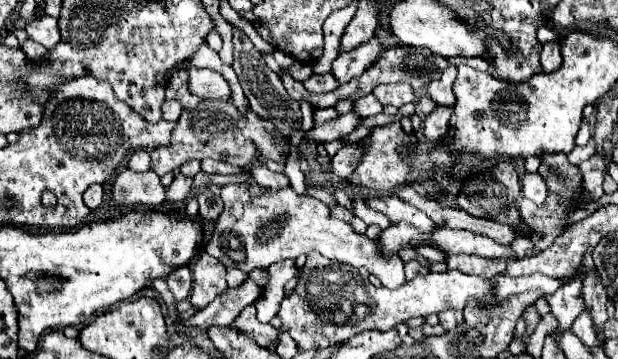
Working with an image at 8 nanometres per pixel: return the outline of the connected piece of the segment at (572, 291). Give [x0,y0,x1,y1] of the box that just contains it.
[547,274,585,330]

